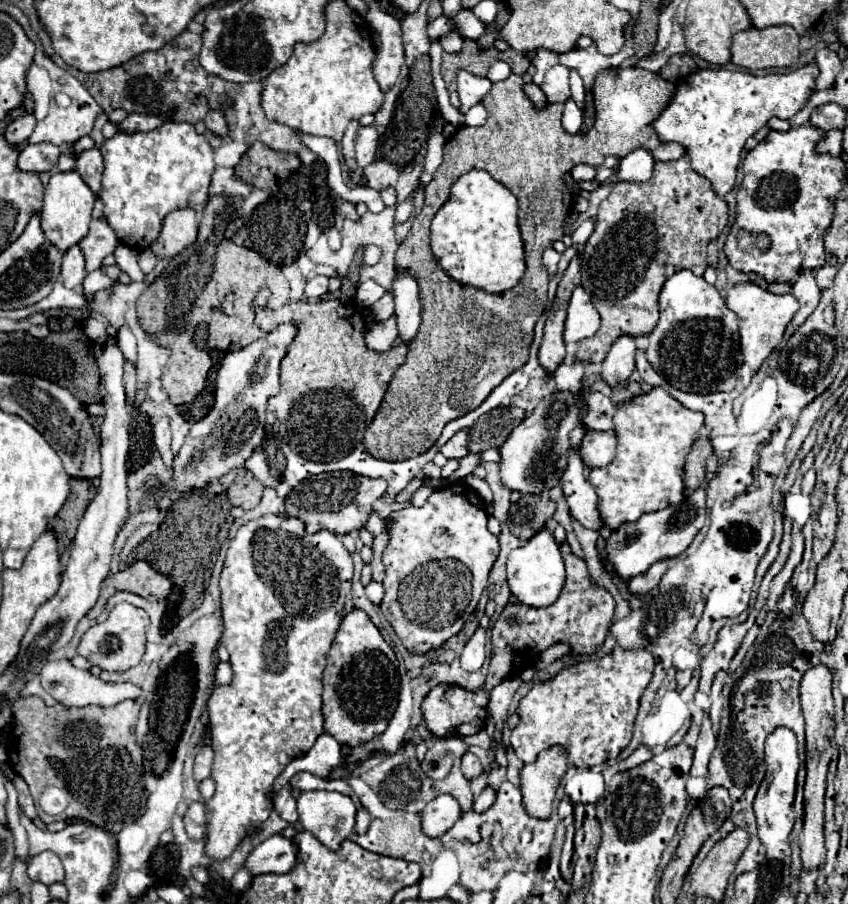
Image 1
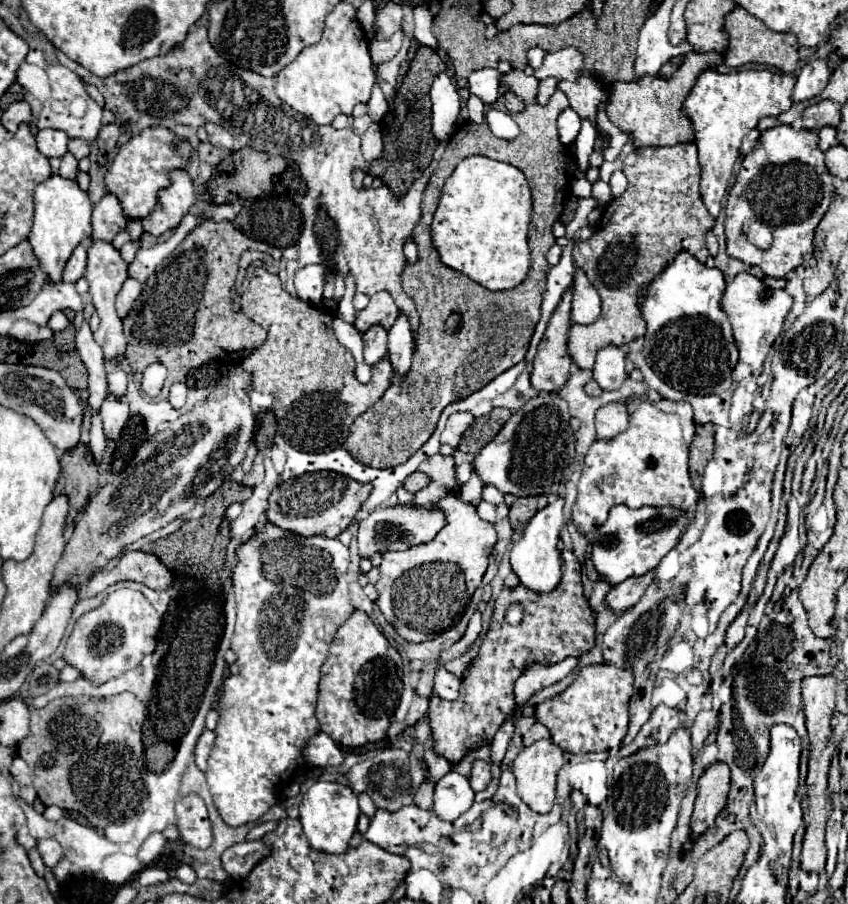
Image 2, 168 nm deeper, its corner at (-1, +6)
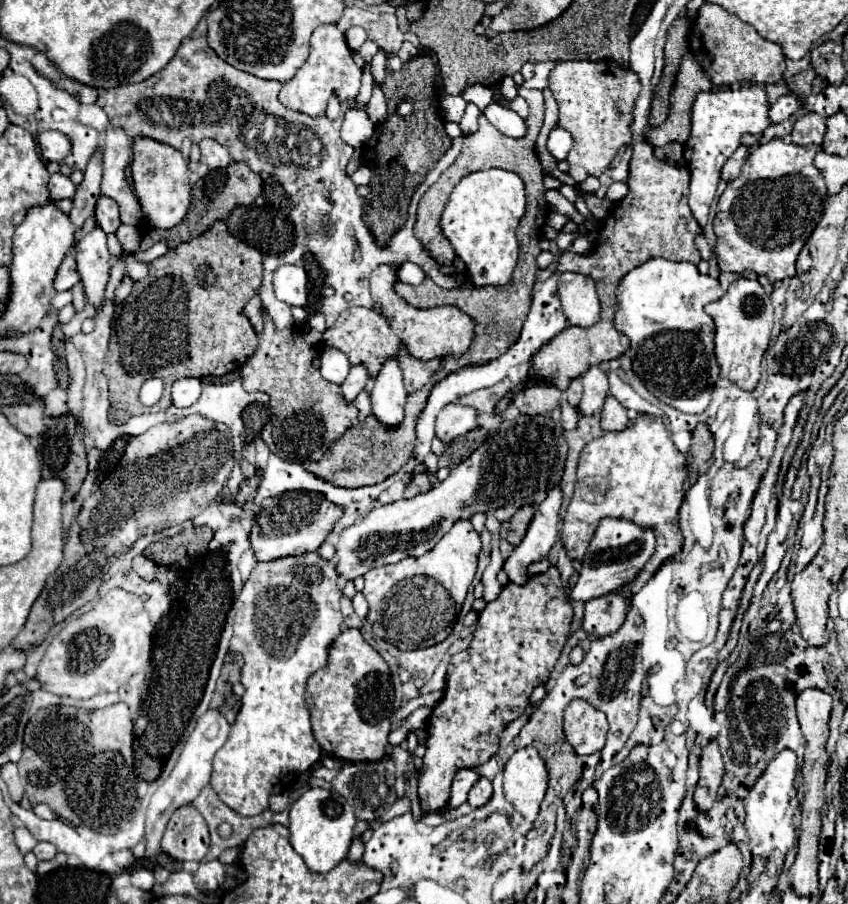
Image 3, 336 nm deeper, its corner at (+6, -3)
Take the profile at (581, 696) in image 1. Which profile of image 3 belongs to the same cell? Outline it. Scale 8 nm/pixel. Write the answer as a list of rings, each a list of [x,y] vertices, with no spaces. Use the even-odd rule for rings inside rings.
[[[576,699],[564,711],[564,733],[568,743],[580,755],[596,753],[604,747],[608,721],[606,715],[594,709],[590,703]]]

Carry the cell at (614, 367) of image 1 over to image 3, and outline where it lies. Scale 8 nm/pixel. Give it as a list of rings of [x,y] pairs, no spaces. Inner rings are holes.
[[[594,365],[580,379],[582,379],[582,385],[584,385],[584,393],[582,393],[582,399],[580,399],[576,409],[580,411],[580,415],[600,413],[606,397],[610,395],[608,375],[598,365]]]

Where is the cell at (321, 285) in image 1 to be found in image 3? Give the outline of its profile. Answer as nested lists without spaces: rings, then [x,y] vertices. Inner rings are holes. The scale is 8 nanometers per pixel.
[[[280,265],[274,271],[274,293],[280,301],[288,305],[304,307],[308,301],[308,289],[306,289],[308,277],[302,267],[296,265]]]

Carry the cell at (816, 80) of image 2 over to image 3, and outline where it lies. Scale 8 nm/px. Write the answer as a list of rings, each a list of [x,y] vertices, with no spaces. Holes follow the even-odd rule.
[[[784,95],[784,97],[778,97],[776,103],[772,103],[772,111],[768,111],[768,117],[770,117],[770,123],[782,123],[786,121],[802,103],[792,95]]]

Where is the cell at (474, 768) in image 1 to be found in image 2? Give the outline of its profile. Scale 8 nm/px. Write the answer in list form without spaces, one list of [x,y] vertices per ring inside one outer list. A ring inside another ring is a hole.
[[[475,760],[475,762],[473,762],[473,768],[471,768],[471,774],[469,774],[469,782],[471,782],[471,788],[473,788],[475,792],[485,790],[485,786],[491,782],[489,762],[485,762],[485,760]]]

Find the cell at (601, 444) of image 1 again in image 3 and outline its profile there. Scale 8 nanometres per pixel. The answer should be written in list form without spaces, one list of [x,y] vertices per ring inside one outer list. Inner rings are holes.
[[[612,395],[606,399],[600,417],[602,417],[602,429],[604,431],[622,431],[630,421],[626,415],[626,409]]]

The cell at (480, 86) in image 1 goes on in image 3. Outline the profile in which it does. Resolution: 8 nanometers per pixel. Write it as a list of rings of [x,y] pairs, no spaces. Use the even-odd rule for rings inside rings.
[[[492,103],[484,109],[484,115],[490,119],[490,123],[502,131],[508,137],[524,137],[526,135],[526,121],[514,113],[512,109],[500,105],[500,103]]]

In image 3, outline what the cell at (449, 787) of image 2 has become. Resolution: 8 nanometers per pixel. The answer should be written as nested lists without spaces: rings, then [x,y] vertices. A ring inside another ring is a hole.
[[[464,767],[456,773],[454,783],[452,783],[452,793],[450,793],[450,801],[446,805],[446,809],[458,807],[468,799],[468,791],[474,787],[474,783],[480,779],[480,775],[476,773],[476,767]]]

